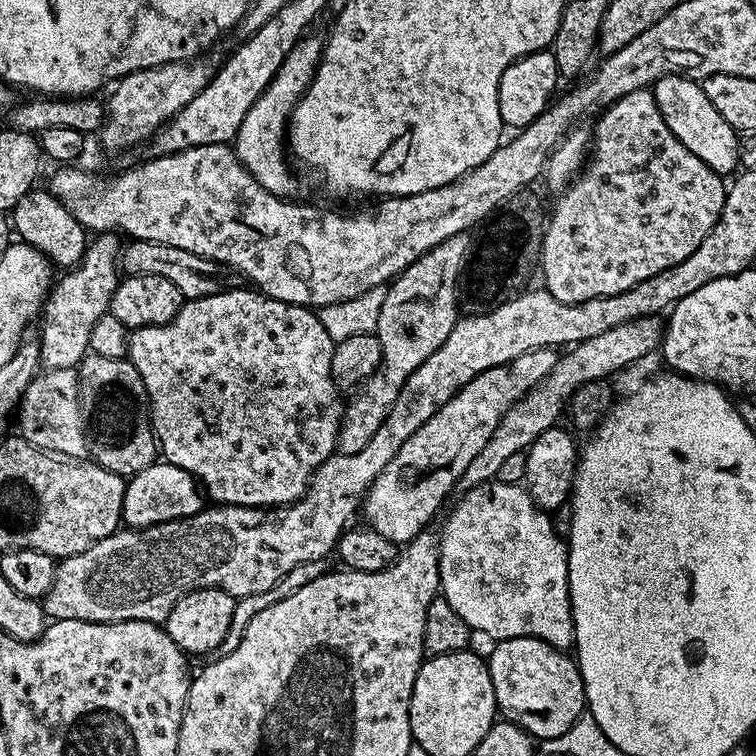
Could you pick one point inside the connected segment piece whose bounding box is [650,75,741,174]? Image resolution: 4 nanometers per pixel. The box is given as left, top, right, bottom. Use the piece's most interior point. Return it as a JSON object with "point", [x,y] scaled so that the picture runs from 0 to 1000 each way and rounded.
{"point":[903,138]}

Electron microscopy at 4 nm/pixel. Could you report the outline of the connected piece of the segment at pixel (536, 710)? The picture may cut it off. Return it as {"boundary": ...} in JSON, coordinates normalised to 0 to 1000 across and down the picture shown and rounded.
{"boundary":[[[709,841],[659,847],[649,854],[651,864],[644,864],[643,872],[648,886],[648,902],[653,902],[656,934],[665,951],[684,958],[692,968],[710,980],[724,981],[738,976],[738,971],[749,971],[749,966],[759,960],[765,948],[774,946],[772,898],[767,894],[767,880],[750,861],[728,854]]]}

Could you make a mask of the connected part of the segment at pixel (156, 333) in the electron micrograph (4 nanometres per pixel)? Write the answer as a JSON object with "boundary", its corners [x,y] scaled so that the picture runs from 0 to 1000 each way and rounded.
{"boundary":[[[307,378],[300,384],[287,384],[283,389],[261,397],[245,397],[235,415],[225,426],[179,435],[169,444],[167,474],[188,495],[188,505],[196,517],[200,546],[204,549],[204,570],[214,586],[214,603],[230,616],[241,616],[272,642],[272,651],[287,668],[308,667],[321,672],[362,672],[380,669],[396,661],[407,649],[426,611],[431,611],[446,597],[450,570],[458,554],[458,534],[452,520],[439,499],[440,450],[426,431],[422,417],[414,409],[397,402],[380,402],[351,392],[327,380]]]}

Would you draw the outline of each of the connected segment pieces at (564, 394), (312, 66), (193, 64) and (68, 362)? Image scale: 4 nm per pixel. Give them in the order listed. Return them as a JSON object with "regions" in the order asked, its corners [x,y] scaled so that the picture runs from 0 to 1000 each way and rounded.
{"regions":[[[[872,417],[851,418],[839,426],[828,426],[823,431],[812,431],[812,437],[802,437],[802,442],[791,442],[787,447],[775,447],[775,452],[761,456],[755,463],[739,472],[728,489],[728,495],[710,513],[702,513],[700,519],[677,537],[667,549],[664,558],[659,561],[659,569],[648,577],[648,585],[638,590],[634,601],[622,610],[622,616],[616,616],[616,623],[611,626],[611,632],[606,632],[602,649],[612,653],[627,648],[632,643],[656,635],[659,622],[671,611],[676,603],[687,598],[697,598],[698,591],[722,569],[737,565],[741,556],[747,554],[753,544],[757,522],[775,505],[787,503],[804,503],[813,492],[820,492],[824,487],[831,487],[835,481],[845,479],[851,471],[857,471],[862,464],[874,459],[881,429]]],[[[413,45],[403,46],[402,52],[396,53],[378,71],[368,98],[352,114],[352,119],[325,146],[325,156],[320,156],[320,167],[315,172],[310,187],[312,208],[325,220],[328,229],[344,242],[357,257],[373,259],[377,262],[390,261],[392,238],[386,234],[386,228],[381,224],[381,217],[376,213],[376,201],[378,206],[378,176],[381,173],[381,157],[386,153],[389,140],[398,130],[402,122],[413,111],[413,104],[418,97],[419,87],[423,86],[423,73],[429,69],[427,52]]],[[[278,74],[261,77],[255,81],[241,83],[220,83],[209,89],[196,89],[193,93],[177,94],[160,102],[149,115],[151,122],[140,135],[142,156],[130,176],[130,184],[136,193],[148,200],[156,201],[172,196],[190,187],[197,187],[224,159],[228,159],[235,146],[249,139],[267,118],[275,112],[288,94],[287,81],[278,78]]],[[[135,307],[126,315],[118,316],[116,329],[111,333],[104,349],[99,354],[86,358],[85,365],[73,372],[69,385],[63,389],[63,396],[58,398],[56,422],[50,429],[50,440],[54,455],[54,483],[60,488],[87,489],[101,487],[106,478],[119,466],[119,437],[124,437],[124,426],[130,421],[144,417],[143,406],[151,394],[151,384],[156,380],[161,369],[159,348],[159,329],[161,317],[155,308]]]]}

